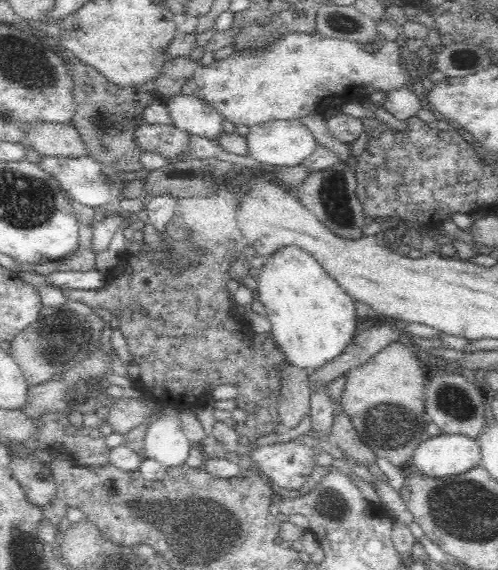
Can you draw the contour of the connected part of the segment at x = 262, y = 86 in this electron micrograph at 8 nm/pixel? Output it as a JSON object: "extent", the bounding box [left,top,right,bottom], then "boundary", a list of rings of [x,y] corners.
{"extent":[192,33,408,127],"boundary":[[[287,33],[283,39],[280,39],[278,43],[272,44],[266,52],[252,52],[248,55],[248,52],[243,54],[236,54],[236,52],[230,54],[227,58],[221,60],[214,60],[209,66],[199,65],[192,75],[194,83],[200,87],[202,91],[202,99],[207,101],[221,116],[225,117],[226,120],[233,123],[236,127],[238,125],[256,125],[258,123],[272,121],[272,120],[293,120],[301,119],[305,116],[309,116],[314,113],[329,113],[330,111],[339,110],[340,107],[347,102],[362,101],[371,95],[373,92],[381,90],[382,92],[388,93],[390,89],[398,89],[405,85],[405,81],[408,76],[406,69],[402,68],[399,63],[400,59],[400,41],[388,41],[385,40],[383,47],[380,48],[375,54],[370,54],[360,48],[360,44],[357,41],[348,41],[338,38],[331,38],[323,36],[320,33],[316,33],[312,36],[304,35],[304,33]]]}

